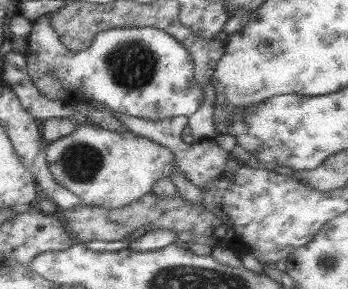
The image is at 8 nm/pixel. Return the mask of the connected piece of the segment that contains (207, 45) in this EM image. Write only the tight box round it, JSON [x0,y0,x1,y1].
[179,31,225,86]

